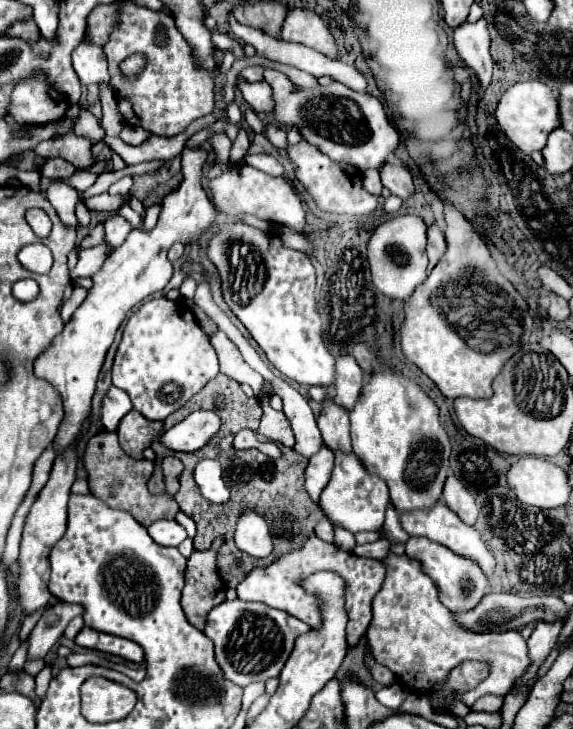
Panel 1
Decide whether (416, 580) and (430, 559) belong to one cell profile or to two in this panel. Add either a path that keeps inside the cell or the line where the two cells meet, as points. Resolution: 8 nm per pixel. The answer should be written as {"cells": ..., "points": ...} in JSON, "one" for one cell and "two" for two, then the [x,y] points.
{"cells":"two","points":[[406,553],[409,558],[421,563],[421,570],[431,578],[438,588],[441,602],[453,613]]}

